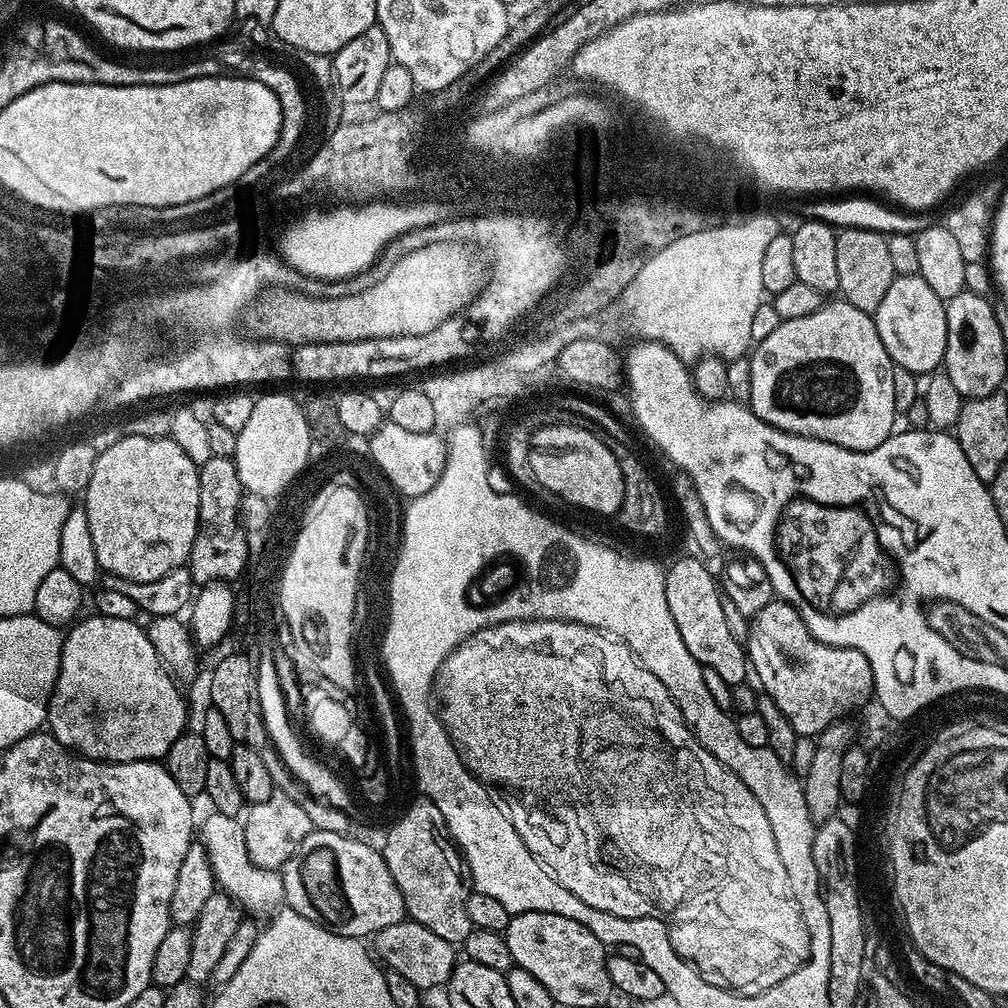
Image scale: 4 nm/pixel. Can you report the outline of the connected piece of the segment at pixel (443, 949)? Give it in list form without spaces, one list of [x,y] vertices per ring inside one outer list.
[[[407,918],[394,922],[394,926],[386,926],[386,930],[371,937],[370,948],[375,959],[387,971],[402,974],[402,978],[414,982],[414,986],[421,990],[436,988],[439,984],[440,987],[447,985],[458,963],[454,945],[446,942],[446,938],[438,938],[438,934],[426,930],[426,926]]]

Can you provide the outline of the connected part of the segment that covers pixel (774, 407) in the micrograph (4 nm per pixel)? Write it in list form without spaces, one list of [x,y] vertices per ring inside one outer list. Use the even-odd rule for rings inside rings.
[[[835,298],[829,302],[821,303],[820,308],[812,314],[806,314],[806,318],[790,318],[781,320],[777,328],[772,330],[766,338],[762,338],[750,352],[750,396],[747,403],[750,405],[753,415],[762,422],[766,422],[772,428],[783,432],[789,432],[795,436],[809,436],[822,442],[830,442],[834,446],[842,446],[846,450],[855,452],[869,452],[874,446],[882,446],[889,436],[893,435],[897,427],[898,413],[894,406],[894,378],[892,377],[892,359],[886,354],[886,348],[882,346],[882,340],[878,338],[875,319],[869,313],[858,310],[858,306],[850,306],[843,298]]]

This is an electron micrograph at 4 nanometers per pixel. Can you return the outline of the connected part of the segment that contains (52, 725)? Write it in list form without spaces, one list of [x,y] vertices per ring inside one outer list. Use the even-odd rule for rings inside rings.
[[[91,614],[67,629],[60,651],[60,673],[48,702],[47,731],[69,752],[110,764],[155,760],[167,756],[170,746],[184,731],[190,715],[189,701],[181,685],[164,669],[147,631],[136,620]]]

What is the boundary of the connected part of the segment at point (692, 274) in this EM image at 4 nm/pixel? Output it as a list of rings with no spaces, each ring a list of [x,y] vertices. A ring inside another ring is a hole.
[[[752,214],[738,224],[690,232],[655,249],[622,295],[625,326],[641,341],[663,345],[684,364],[692,364],[706,355],[726,362],[743,357],[752,344],[750,323],[754,310],[762,302],[759,262],[774,235],[770,217]]]

